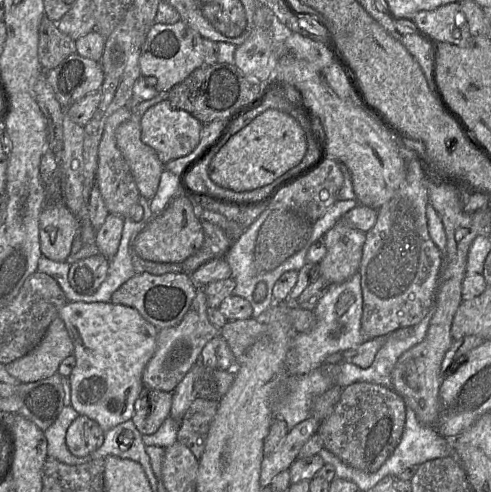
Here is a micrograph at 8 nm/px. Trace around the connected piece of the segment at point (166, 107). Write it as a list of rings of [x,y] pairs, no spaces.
[[[165,99],[150,107],[141,117],[141,140],[155,150],[165,165],[171,160],[188,155],[197,147],[203,125],[188,112],[174,108],[169,100]]]

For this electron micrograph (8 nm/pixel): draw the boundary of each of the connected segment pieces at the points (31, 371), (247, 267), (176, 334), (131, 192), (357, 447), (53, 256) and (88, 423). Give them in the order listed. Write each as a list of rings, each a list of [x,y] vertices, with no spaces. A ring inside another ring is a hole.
[[[57,317],[36,348],[5,367],[21,383],[33,383],[58,373],[60,363],[73,351],[74,345],[65,323]]]
[[[356,199],[338,200],[316,221],[308,221],[288,210],[270,209],[268,206],[245,229],[242,235],[234,241],[224,258],[230,266],[231,278],[236,283],[233,294],[249,301],[253,318],[261,316],[275,302],[272,290],[279,277],[290,270],[298,272],[307,262],[306,254],[310,246],[319,238],[324,237],[342,216],[357,205]],[[261,282],[267,286],[267,295],[263,301],[257,302],[254,300],[254,291]]]
[[[197,287],[195,298],[182,321],[174,327],[158,331],[156,351],[142,374],[144,388],[173,392],[189,370],[199,362],[204,346],[220,334],[220,329],[210,323],[207,308],[204,287]]]
[[[122,107],[113,112],[104,125],[103,134],[98,146],[98,164],[96,170],[96,185],[101,193],[105,206],[110,214],[140,221],[143,218],[143,208],[139,205],[140,193],[131,174],[130,168],[116,145],[115,130],[123,122],[129,120],[133,112]]]
[[[355,382],[342,389],[339,402],[331,415],[321,421],[316,433],[323,440],[324,449],[333,453],[346,465],[365,473],[375,473],[399,444],[405,421],[406,404],[393,389],[370,382]]]
[[[45,196],[44,207],[39,216],[39,242],[42,256],[56,262],[65,262],[71,252],[74,239],[79,235],[79,226],[80,222],[71,213],[64,202],[46,203]]]
[[[79,415],[67,430],[66,445],[74,456],[84,457],[100,448],[104,437],[105,431],[96,421]]]

